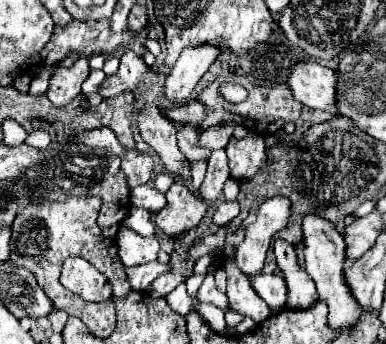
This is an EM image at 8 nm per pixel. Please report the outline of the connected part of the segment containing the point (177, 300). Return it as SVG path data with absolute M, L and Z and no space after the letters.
M179 285L175 291L171 291L167 297L167 303L173 307L173 311L177 311L179 315L187 315L189 311L197 311L197 307L201 307L201 305L197 305L189 295L187 295L187 291L185 291L185 285Z

